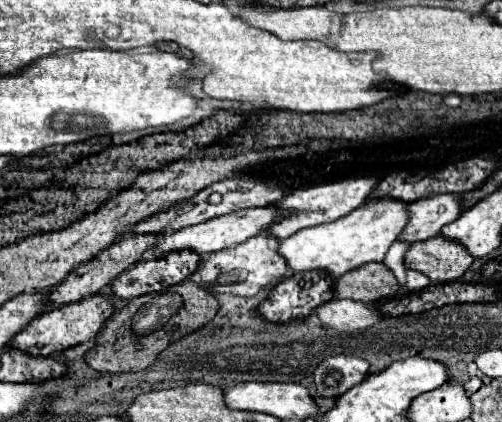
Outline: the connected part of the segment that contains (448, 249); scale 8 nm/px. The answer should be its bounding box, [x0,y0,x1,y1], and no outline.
[405,236,473,282]

